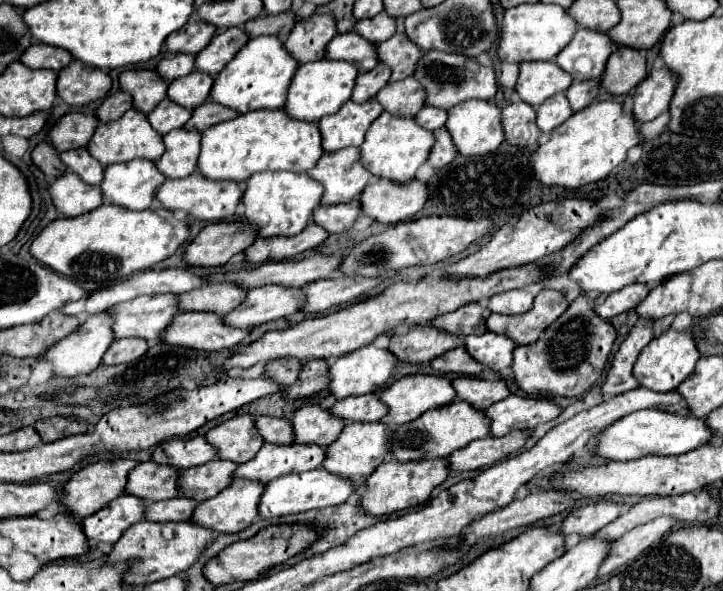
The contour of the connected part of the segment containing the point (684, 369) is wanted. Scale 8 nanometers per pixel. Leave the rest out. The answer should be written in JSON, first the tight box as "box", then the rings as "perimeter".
{"box":[634,325,700,391],"perimeter":[[[690,325],[686,329],[666,329],[660,337],[654,337],[644,351],[640,353],[636,365],[634,365],[634,375],[640,381],[642,387],[652,389],[652,391],[672,391],[680,385],[680,381],[684,381],[686,377],[692,375],[692,371],[696,369],[696,361],[700,359],[700,351],[696,345],[696,335],[694,331],[700,331],[700,325]]]}

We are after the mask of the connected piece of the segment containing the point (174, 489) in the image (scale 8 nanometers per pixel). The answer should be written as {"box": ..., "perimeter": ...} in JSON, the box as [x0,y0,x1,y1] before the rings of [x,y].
{"box":[126,461,184,501],"perimeter":[[[154,461],[140,463],[140,467],[132,469],[132,475],[128,475],[126,491],[144,501],[174,499],[180,495],[178,479],[182,471],[184,469],[172,465],[160,465]]]}

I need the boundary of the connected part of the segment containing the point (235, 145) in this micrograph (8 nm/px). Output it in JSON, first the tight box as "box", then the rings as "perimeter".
{"box":[196,111,322,183],"perimeter":[[[250,111],[232,121],[212,125],[202,133],[196,173],[210,181],[242,183],[258,171],[306,173],[322,155],[316,123],[296,123],[284,111]]]}

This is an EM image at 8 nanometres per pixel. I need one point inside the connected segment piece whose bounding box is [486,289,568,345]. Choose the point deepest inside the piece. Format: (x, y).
(549, 305)

